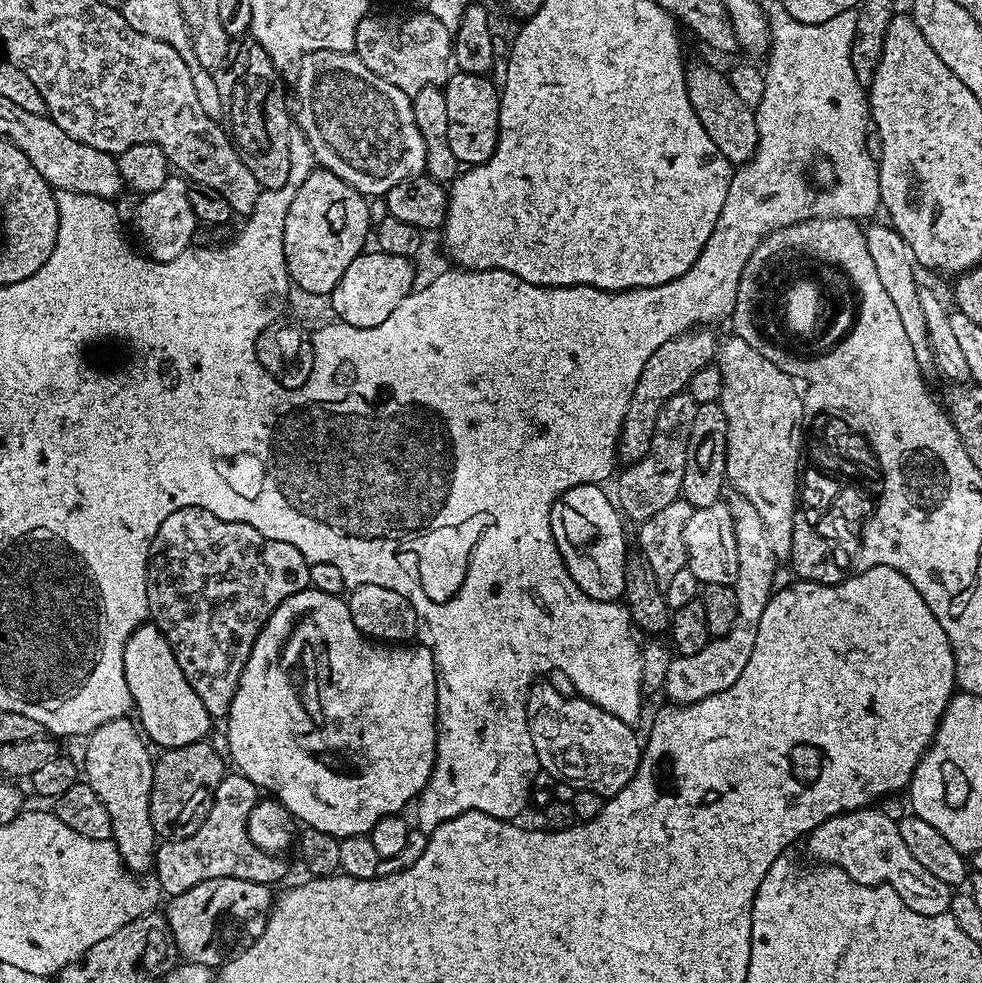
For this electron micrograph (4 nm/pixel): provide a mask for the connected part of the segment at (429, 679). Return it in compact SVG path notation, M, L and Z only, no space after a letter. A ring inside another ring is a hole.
M309 586L303 592L286 598L286 602L282 602L282 606L270 614L263 630L258 634L254 650L250 650L250 658L240 675L234 702L230 702L226 717L227 755L230 760L232 756L236 763L235 771L250 778L257 789L264 791L265 788L264 792L279 800L301 825L314 830L326 830L326 834L337 838L371 833L374 822L403 813L403 808L408 803L409 807L426 786L434 770L436 757L436 663L427 643L416 643L369 640L354 626L354 618L350 618L350 610L345 601L340 596L322 594L317 588Z

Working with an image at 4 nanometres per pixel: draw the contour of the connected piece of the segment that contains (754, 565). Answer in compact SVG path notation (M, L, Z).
M739 494L727 497L726 503L734 522L734 546L738 546L738 574L734 585L738 614L730 634L709 639L708 644L698 650L698 654L676 656L670 660L662 692L676 706L697 704L702 702L702 698L710 698L710 694L730 690L730 686L738 682L742 670L746 670L746 662L750 662L750 654L754 654L758 622L762 622L762 610L766 610L774 591L772 583L776 580L778 558L774 554L774 546L770 546L770 538L766 538L766 526L762 526L758 510L754 510L754 506L750 506L750 502L746 502L746 498Z

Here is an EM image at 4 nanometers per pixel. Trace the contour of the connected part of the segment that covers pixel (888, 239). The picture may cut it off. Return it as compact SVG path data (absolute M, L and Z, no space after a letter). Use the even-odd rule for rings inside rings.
M887 223L871 224L864 228L864 237L866 250L870 250L870 258L874 258L874 270L878 270L878 279L882 281L882 287L886 289L886 294L890 294L890 302L894 302L898 309L898 319L906 329L906 338L910 338L910 346L914 346L914 358L920 371L925 374L935 373L937 369L926 330L926 314L922 314L922 288L921 285L916 285L917 269L914 267L912 251Z

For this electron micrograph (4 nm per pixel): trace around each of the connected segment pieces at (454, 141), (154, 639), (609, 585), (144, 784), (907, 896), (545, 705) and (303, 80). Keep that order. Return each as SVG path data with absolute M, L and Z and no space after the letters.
M459 70L453 71L443 85L446 98L446 115L450 122L450 151L458 158L461 165L484 164L494 154L496 143L500 137L500 94L501 89L491 84L488 76L466 74Z
M145 622L134 630L134 634L130 634L124 651L124 673L126 686L130 686L135 715L140 715L139 725L147 739L153 745L157 744L157 749L190 746L194 742L204 740L213 731L214 717L206 710L206 706L202 706L202 698L194 694L194 686L186 682L186 674L182 674L182 666L178 666L178 658L174 658L170 642L166 642L166 638L157 630L155 624Z
M583 484L566 490L554 502L550 526L566 570L580 589L595 600L619 601L624 594L624 571L630 547L624 537L622 513L604 490L599 484Z
M128 718L111 720L98 726L98 730L94 730L86 737L88 749L84 752L82 772L94 794L102 798L106 814L110 814L112 840L120 851L125 866L129 870L151 869L158 847L158 837L150 822L154 756L153 753L148 753L149 745L141 729L135 723L132 725L130 721Z
M869 806L826 818L826 822L819 824L806 837L808 852L816 859L813 861L824 866L838 867L859 884L889 884L900 901L918 914L933 916L948 911L953 889L941 879L934 878L906 850L897 821L878 809Z
M537 682L528 690L528 729L530 742L534 742L534 750L538 754L541 769L549 772L556 780L565 780L572 790L584 789L596 791L605 798L618 794L636 776L640 765L642 751L641 737L636 737L637 729L631 724L614 718L606 710L594 706L594 702L584 699L579 694L563 696L552 684Z
M318 50L317 52L311 52L298 61L296 70L296 104L300 109L296 112L295 123L306 134L306 138L314 150L314 158L319 167L326 169L327 172L334 173L335 176L342 178L350 186L354 186L354 190L358 190L365 198L383 196L396 183L409 180L424 172L426 146L422 142L422 134L418 130L418 122L414 122L412 97L406 95L402 90L398 90L398 86L390 86L390 82L386 82L377 72L370 70L366 66L366 62L362 62L355 51L335 52L334 50Z

